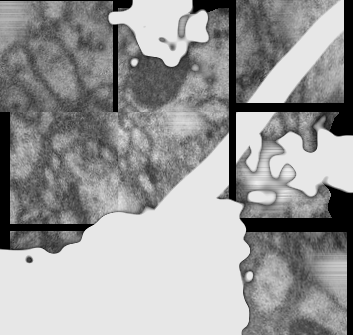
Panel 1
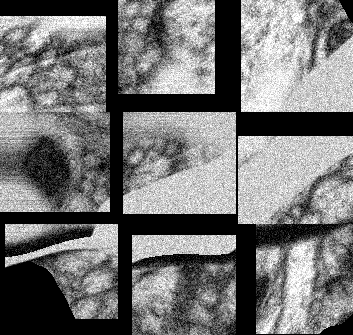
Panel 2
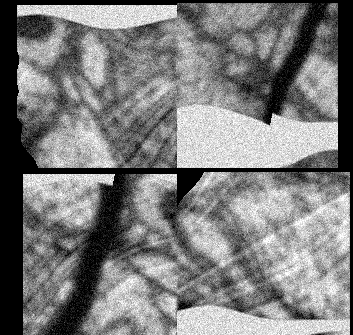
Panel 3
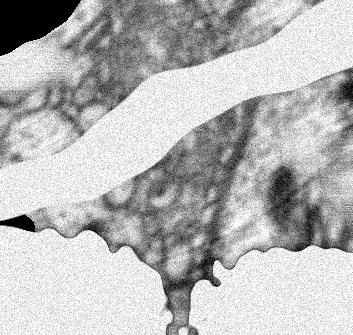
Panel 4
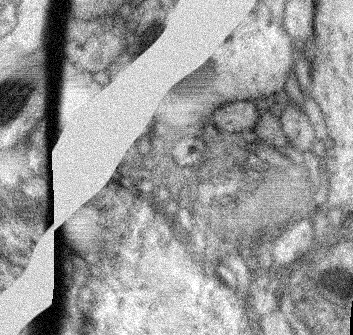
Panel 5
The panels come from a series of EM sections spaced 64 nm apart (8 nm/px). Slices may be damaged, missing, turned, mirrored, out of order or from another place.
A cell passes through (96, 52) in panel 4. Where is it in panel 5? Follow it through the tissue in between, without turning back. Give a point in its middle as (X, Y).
(297, 127)

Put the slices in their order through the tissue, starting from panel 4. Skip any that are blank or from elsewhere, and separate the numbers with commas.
4, 5, 3, 2, 1

